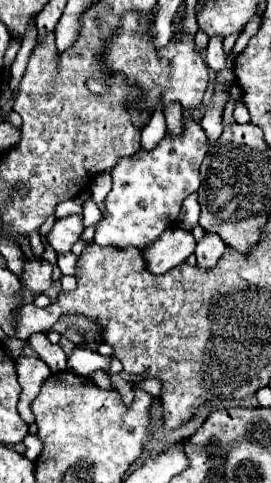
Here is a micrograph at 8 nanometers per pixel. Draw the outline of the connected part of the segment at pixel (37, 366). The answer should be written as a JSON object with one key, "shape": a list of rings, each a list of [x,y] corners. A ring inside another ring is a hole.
{"shape":[[[18,357],[16,369],[18,369],[18,381],[22,385],[17,411],[24,417],[24,421],[30,425],[35,422],[34,414],[30,411],[30,401],[38,395],[42,383],[52,375],[52,371],[38,357]]]}

